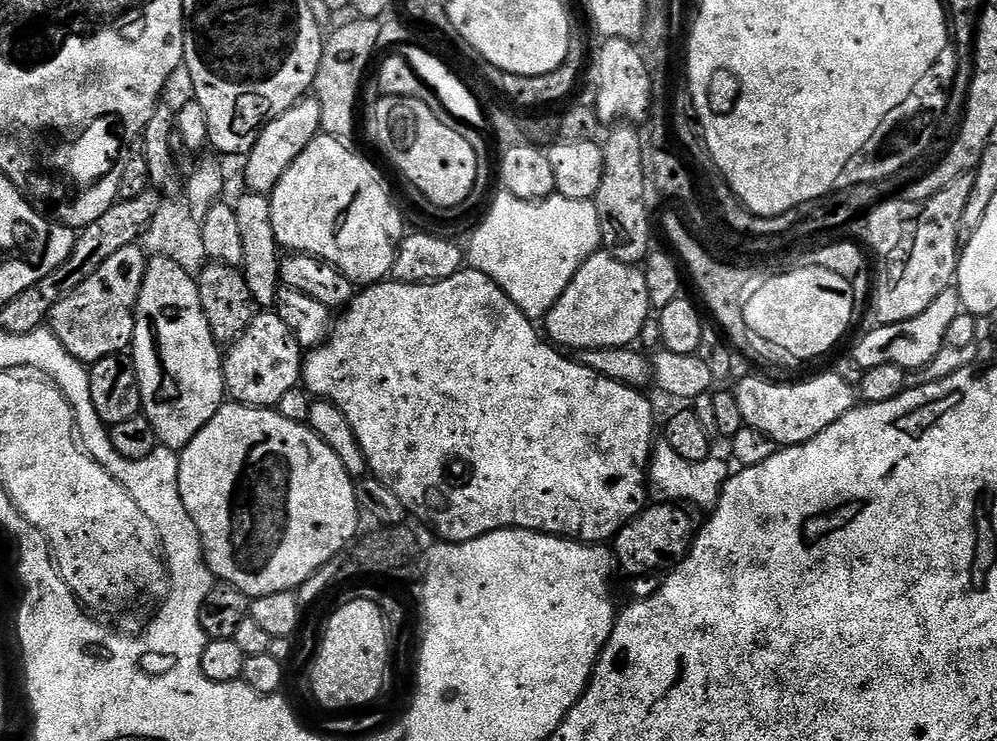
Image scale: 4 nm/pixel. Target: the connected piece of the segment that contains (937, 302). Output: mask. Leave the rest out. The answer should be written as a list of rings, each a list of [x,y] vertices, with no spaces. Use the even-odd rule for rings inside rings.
[[[956,287],[942,290],[918,318],[910,318],[906,322],[881,324],[872,326],[872,329],[861,338],[853,350],[852,356],[856,359],[857,369],[873,368],[874,366],[898,366],[905,370],[915,370],[926,366],[946,346],[946,329],[962,310],[960,292]]]

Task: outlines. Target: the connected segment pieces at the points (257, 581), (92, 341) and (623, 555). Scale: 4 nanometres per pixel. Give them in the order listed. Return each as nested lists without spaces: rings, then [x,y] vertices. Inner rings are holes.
[[[225,402],[220,405],[218,414],[214,414],[214,418],[210,418],[210,422],[206,422],[206,426],[198,430],[196,437],[184,447],[179,457],[178,490],[200,535],[200,545],[204,548],[204,560],[217,581],[236,588],[239,592],[245,592],[249,598],[299,589],[300,585],[307,582],[319,568],[333,563],[337,559],[335,556],[357,539],[356,531],[360,528],[362,513],[356,497],[354,478],[346,474],[346,466],[338,462],[334,450],[330,450],[330,446],[326,446],[326,442],[322,442],[322,438],[318,438],[318,434],[314,434],[307,424],[290,422],[290,418],[282,418],[282,414],[272,408],[251,408],[248,404]]]
[[[139,243],[122,246],[118,254],[110,254],[76,292],[71,292],[58,306],[54,306],[50,317],[52,333],[62,342],[64,352],[85,366],[97,364],[107,356],[127,353],[132,347],[136,325],[136,303],[146,278],[149,253],[140,249]]]
[[[659,503],[645,507],[644,511],[637,514],[614,538],[614,560],[619,571],[621,568],[632,576],[644,576],[647,572],[658,571],[659,568],[667,569],[688,555],[688,549],[694,539],[691,518],[683,512],[683,507],[675,503]]]

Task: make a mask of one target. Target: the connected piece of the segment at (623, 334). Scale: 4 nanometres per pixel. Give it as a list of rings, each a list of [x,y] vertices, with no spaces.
[[[601,250],[574,274],[570,286],[558,298],[558,302],[548,312],[546,336],[553,345],[561,349],[579,350],[581,348],[626,348],[635,345],[640,338],[642,326],[650,319],[650,294],[646,290],[646,278],[639,267],[618,262],[613,256]]]

